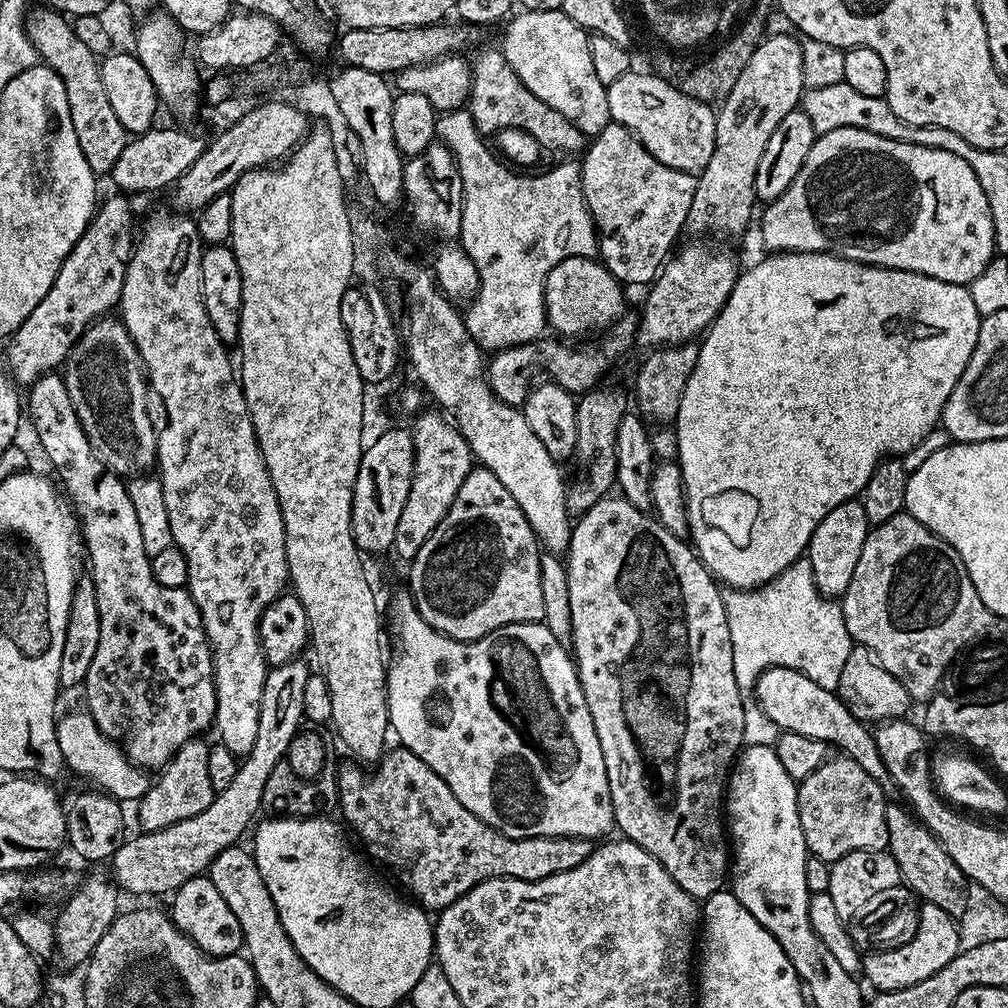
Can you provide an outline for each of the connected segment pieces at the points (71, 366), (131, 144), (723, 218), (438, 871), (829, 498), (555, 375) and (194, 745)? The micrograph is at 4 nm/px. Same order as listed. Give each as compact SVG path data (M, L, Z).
M101 318L77 336L62 365L62 375L70 394L70 402L74 402L78 422L82 422L82 430L86 430L86 438L90 438L90 446L94 446L98 458L102 458L106 467L121 478L147 473L151 469L148 467L157 463L156 425L150 411L150 393L144 363L140 361L138 350L123 320Z
M154 126L149 132L142 132L133 135L129 139L127 146L122 150L122 155L118 157L118 162L114 162L110 173L110 179L117 184L119 191L124 194L132 192L156 192L159 188L171 189L177 180L198 162L198 158L204 152L206 143L205 137L195 136L192 132L187 132L187 127L160 128Z
M778 33L765 35L754 50L750 62L738 77L738 82L730 90L730 94L719 105L716 114L716 137L714 138L714 154L710 154L710 162L696 176L694 202L690 202L687 231L705 232L708 236L740 236L748 228L752 220L752 211L758 207L754 178L758 178L758 161L766 151L766 142L770 142L770 134L786 118L786 114L797 111L806 91L803 82L803 46L795 35Z
M396 746L393 752L392 749L385 751L375 768L373 776L364 776L360 768L339 769L338 812L344 815L343 823L348 823L364 843L363 851L377 865L380 863L382 867L389 868L396 875L395 883L425 910L449 908L454 901L462 898L462 894L494 878L541 880L574 870L574 866L582 866L582 862L586 862L593 852L593 841L584 840L581 836L535 836L515 840L494 830L470 814L470 810L466 810L466 806L454 798L454 790L450 790L450 786L446 786L446 782L442 782L442 778L438 778L438 774L434 774L426 762L422 762L422 758L403 746Z
M774 252L765 257L749 272L739 273L728 301L703 333L698 344L698 362L686 382L686 390L682 390L682 402L674 421L678 438L676 460L682 470L684 497L688 503L690 543L721 585L741 590L768 586L775 581L772 580L775 576L783 577L785 570L805 555L818 522L822 522L834 506L857 499L881 460L903 457L941 423L946 398L950 398L950 390L958 386L958 378L962 378L962 370L966 370L966 362L970 362L970 354L974 354L982 319L974 306L974 298L970 298L963 284L942 282L910 270L859 264L828 252Z
M625 314L599 338L581 343L579 346L573 346L560 338L551 338L552 340L541 338L531 344L521 344L515 348L501 348L493 355L496 356L493 360L487 361L487 382L499 400L510 405L511 408L520 408L528 397L530 385L533 383L532 371L535 368L545 368L548 371L547 379L551 383L562 386L567 392L583 394L593 391L599 385L596 383L611 370L612 363L628 347L633 347L637 339L637 327L637 317Z
M196 737L172 757L171 762L161 769L161 776L149 785L139 797L138 804L138 828L143 832L157 832L166 826L185 821L186 818L200 814L210 806L215 792L210 783L210 773L207 770L207 759L209 757L209 743L201 737Z

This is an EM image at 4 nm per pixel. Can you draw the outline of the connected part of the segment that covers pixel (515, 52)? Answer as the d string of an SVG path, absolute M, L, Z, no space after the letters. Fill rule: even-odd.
M521 11L507 21L506 27L508 29L504 32L502 51L514 74L522 78L526 90L530 90L530 94L538 94L538 98L542 98L546 106L554 106L558 114L566 114L566 118L570 118L570 122L574 122L574 126L578 126L578 130L582 130L585 137L598 135L609 124L612 115L608 109L606 86L598 82L598 74L594 74L594 61L590 58L588 45L589 33L579 28L569 16L551 12Z

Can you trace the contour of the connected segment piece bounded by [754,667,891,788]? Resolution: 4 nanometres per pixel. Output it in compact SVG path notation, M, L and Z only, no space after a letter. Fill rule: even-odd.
M774 667L766 669L758 678L754 689L755 696L755 703L767 714L770 722L776 724L777 729L822 741L858 762L858 766L862 766L881 787L886 788L891 785L873 731L863 721L850 714L849 708L841 702L836 692L830 692L819 686L797 668Z

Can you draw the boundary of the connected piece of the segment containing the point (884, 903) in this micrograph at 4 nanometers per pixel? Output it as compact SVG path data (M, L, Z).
M858 850L831 861L830 886L827 891L830 894L830 898L834 898L834 906L838 910L838 918L842 918L844 929L852 935L852 943L857 946L863 946L871 938L872 928L882 927L887 920L898 919L900 911L908 904L909 896L900 878L898 862L894 862L894 858L887 850L883 852Z

